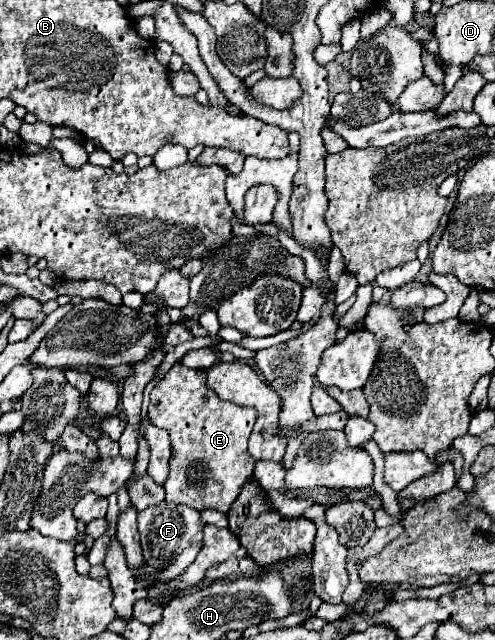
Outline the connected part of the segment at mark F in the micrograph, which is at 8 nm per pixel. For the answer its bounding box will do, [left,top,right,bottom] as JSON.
[137,502,205,570]

